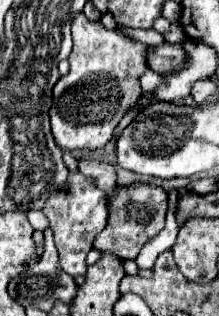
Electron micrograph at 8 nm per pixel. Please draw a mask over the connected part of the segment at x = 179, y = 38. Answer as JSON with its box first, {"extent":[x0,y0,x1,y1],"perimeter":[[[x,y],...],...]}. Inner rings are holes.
{"extent":[163,22,187,44],"perimeter":[[[171,22],[169,30],[163,34],[163,38],[165,38],[165,42],[171,42],[171,44],[181,44],[187,36],[185,36],[183,28],[179,26],[179,22]]]}

